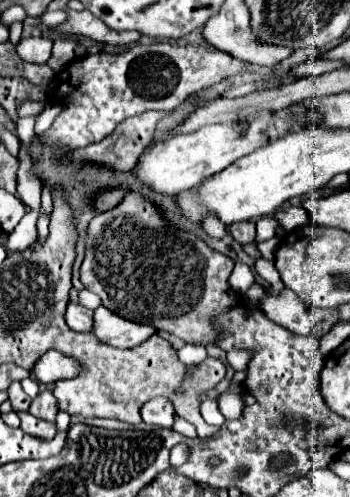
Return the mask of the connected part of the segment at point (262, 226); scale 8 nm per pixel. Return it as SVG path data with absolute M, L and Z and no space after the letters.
M268 216L268 218L260 218L260 220L256 222L256 228L258 228L258 236L256 236L256 242L272 238L272 236L276 234L276 228L278 228L278 226L280 226L280 224L278 224L278 220L276 220L274 216Z

